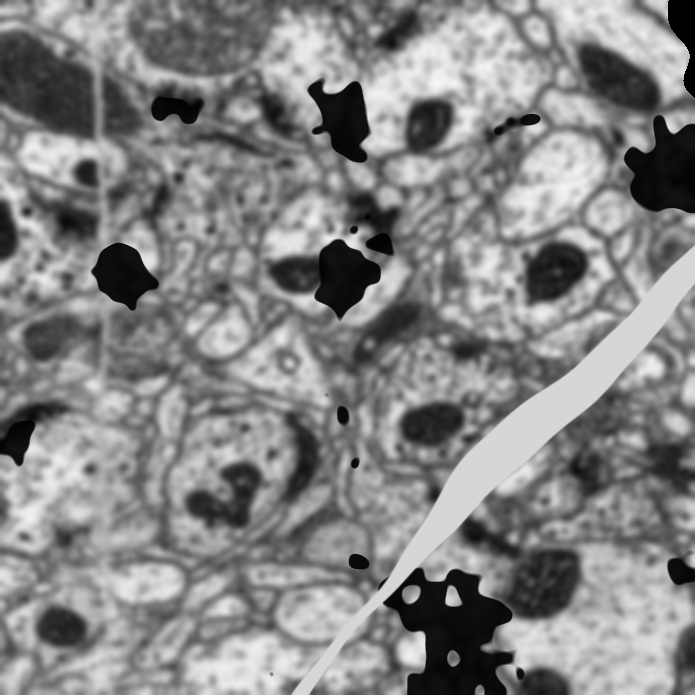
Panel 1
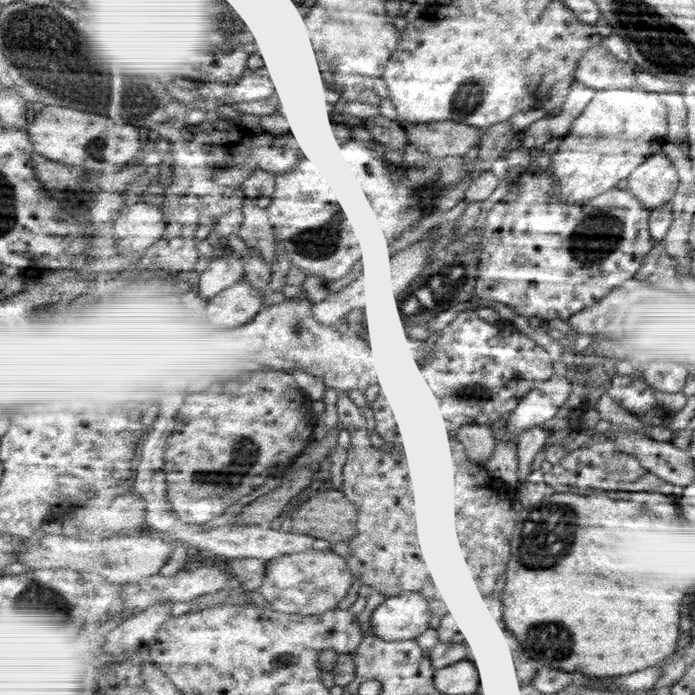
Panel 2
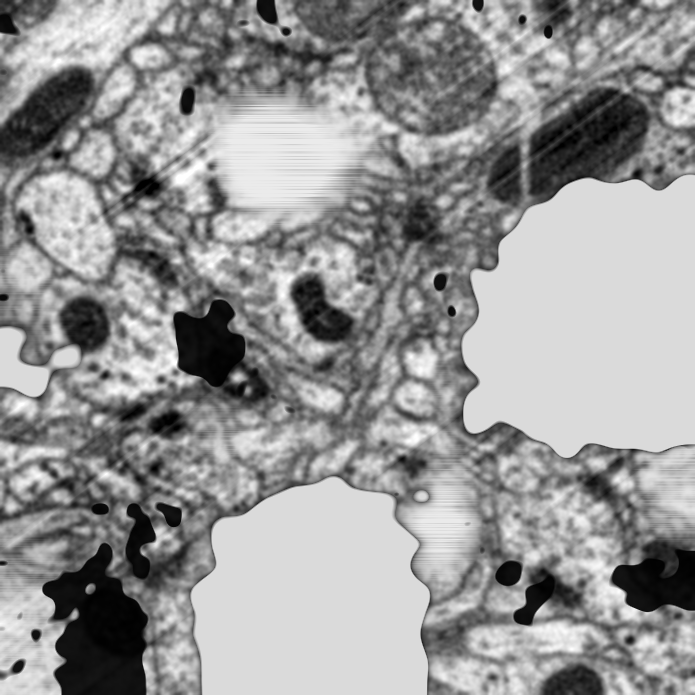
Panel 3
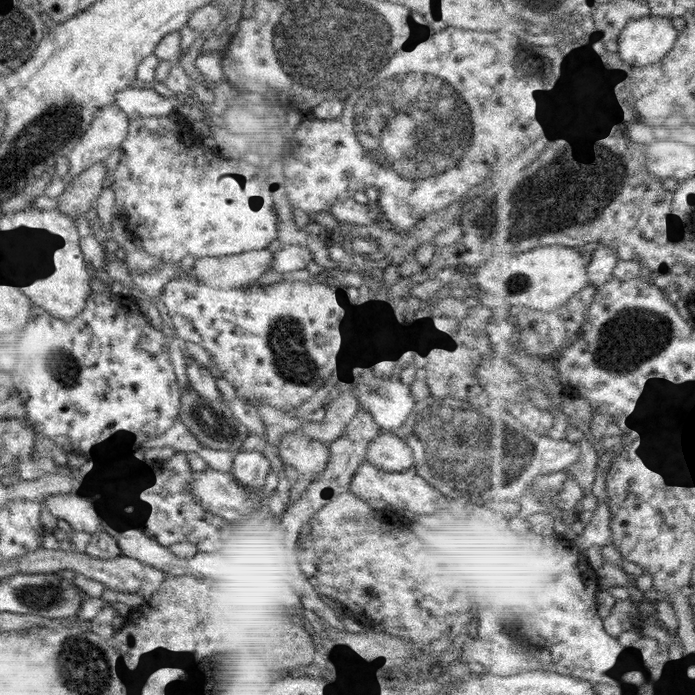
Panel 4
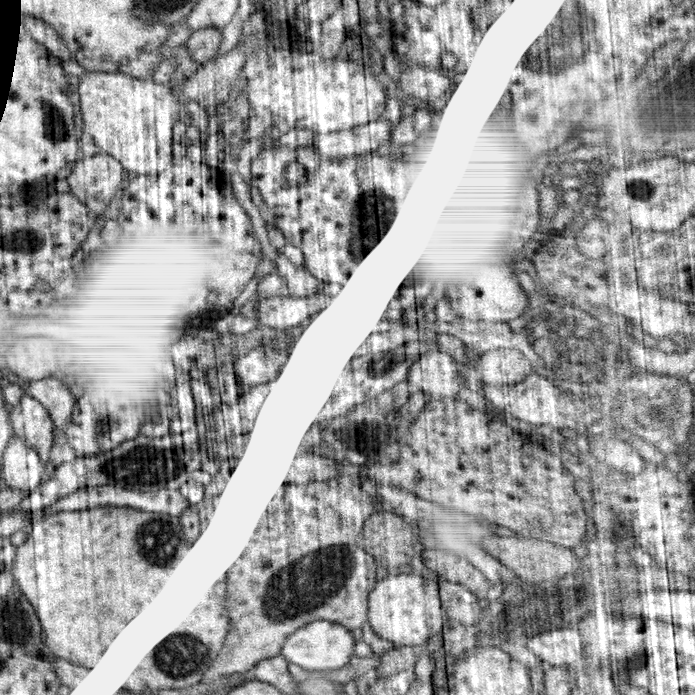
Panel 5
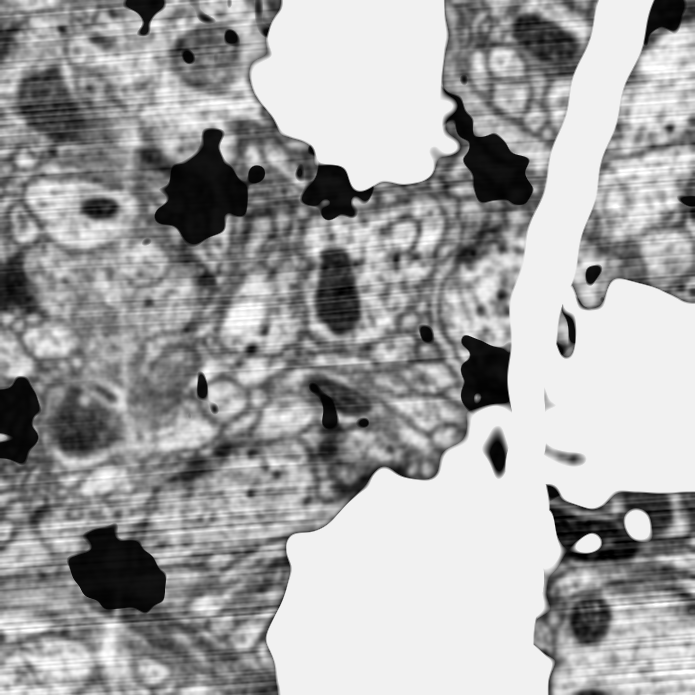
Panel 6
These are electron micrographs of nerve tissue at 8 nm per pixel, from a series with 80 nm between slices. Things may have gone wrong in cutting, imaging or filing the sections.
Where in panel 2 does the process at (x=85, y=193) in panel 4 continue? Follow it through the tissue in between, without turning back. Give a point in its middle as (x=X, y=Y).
(x=600, y=69)

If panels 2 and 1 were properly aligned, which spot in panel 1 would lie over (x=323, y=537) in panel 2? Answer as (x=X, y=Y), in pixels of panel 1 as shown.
(x=331, y=566)

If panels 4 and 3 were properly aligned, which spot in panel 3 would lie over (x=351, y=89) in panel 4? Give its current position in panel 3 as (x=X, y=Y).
(x=372, y=40)

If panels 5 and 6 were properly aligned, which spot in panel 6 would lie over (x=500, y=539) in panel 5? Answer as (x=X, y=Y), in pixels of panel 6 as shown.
(x=213, y=568)

